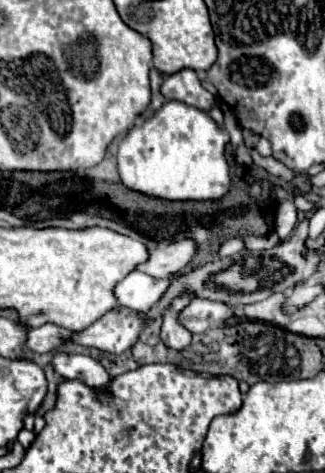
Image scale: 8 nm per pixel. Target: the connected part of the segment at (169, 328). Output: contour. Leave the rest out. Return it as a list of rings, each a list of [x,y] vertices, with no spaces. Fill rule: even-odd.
[[[182,292],[178,294],[172,304],[168,306],[168,310],[164,310],[164,322],[162,322],[162,332],[160,332],[160,338],[166,346],[174,348],[174,350],[184,350],[190,346],[190,338],[192,334],[180,324],[178,316],[180,316],[180,310],[184,310],[184,306],[188,306],[188,302],[192,302],[196,298],[196,294],[192,292]]]

